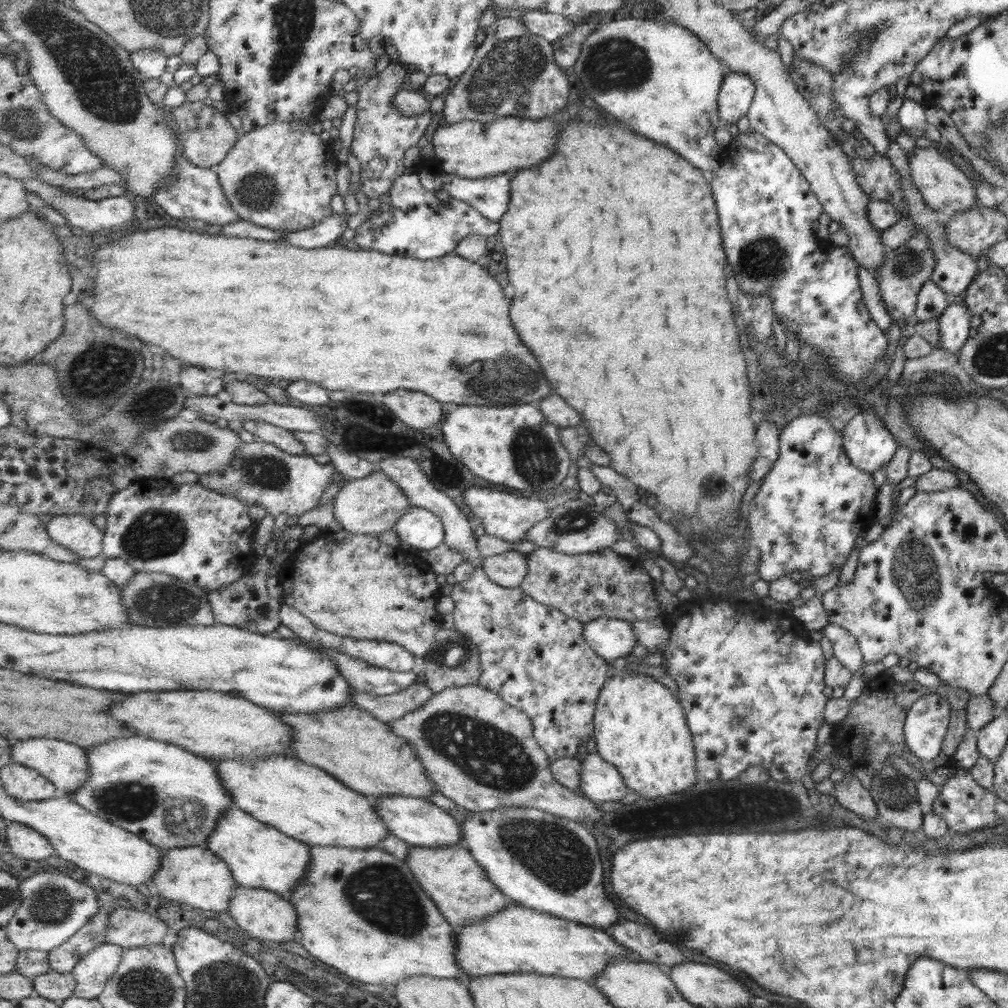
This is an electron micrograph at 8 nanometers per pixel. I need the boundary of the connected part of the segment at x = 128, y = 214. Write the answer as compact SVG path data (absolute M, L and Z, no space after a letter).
M26 178L21 181L21 185L31 192L36 193L43 201L53 206L64 218L69 225L81 228L86 231L107 230L115 226L123 226L135 218L135 206L133 201L125 195L109 197L103 200L93 200L85 197L77 197L63 191L59 186L54 187L46 181L38 178Z

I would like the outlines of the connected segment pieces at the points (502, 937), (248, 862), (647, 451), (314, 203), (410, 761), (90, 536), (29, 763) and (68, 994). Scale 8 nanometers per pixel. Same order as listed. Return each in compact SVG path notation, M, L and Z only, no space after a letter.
M515 902L480 923L456 929L456 935L459 944L457 965L461 965L463 973L471 977L529 972L585 980L593 984L605 968L617 960L647 962L632 956L628 948L603 928L590 927Z
M233 805L232 809L222 816L217 823L216 830L213 831L211 838L204 845L209 850L221 857L232 869L233 876L239 886L249 888L262 888L271 892L276 892L281 896L289 898L293 891L304 882L304 876L308 874L308 866L312 863L312 847L305 841L295 840L288 833L281 832L279 828L265 824L264 821L257 820L255 816L251 816L237 805Z
M607 120L605 128L573 122L565 124L557 154L554 152L546 162L533 168L515 172L511 181L511 194L511 208L499 222L499 234L509 256L509 280L515 286L513 322L517 324L517 332L521 332L525 344L537 352L537 360L541 360L545 376L553 380L553 390L561 394L573 408L577 408L585 422L589 422L594 442L609 452L610 466L639 486L642 493L653 494L661 509L679 514L681 523L685 525L687 522L693 528L693 535L707 537L711 530L743 534L745 515L744 507L740 506L741 497L750 484L749 474L758 456L758 446L755 442L755 426L747 418L749 390L745 362L739 354L737 330L733 326L731 306L725 298L725 252L721 250L715 204L699 170L695 170L695 165L691 166L689 160L671 148L629 132L619 122Z
M276 121L251 132L241 132L239 142L227 158L215 167L220 176L221 186L228 196L231 206L241 219L257 226L287 233L311 228L333 214L331 198L338 194L339 162L329 143L323 142L319 134L314 134L308 122Z
M343 705L331 709L306 715L303 713L279 713L289 726L294 730L294 743L292 749L297 753L297 758L306 764L325 769L332 773L337 780L343 781L349 788L364 793L365 796L381 798L387 795L415 796L426 799L431 793L436 793L436 784L428 777L424 761L416 753L416 748L407 740L392 731L392 725L373 716L371 712L357 706Z
M69 514L53 516L47 522L46 527L55 544L67 548L79 558L95 558L104 553L104 532L99 530L91 520L87 520L85 516L77 516L77 514L75 516L69 516Z
M49 737L13 740L10 748L14 763L37 769L43 776L56 784L59 796L70 796L77 789L84 787L90 777L88 751L81 745L66 740L50 739Z
M54 970L37 976L32 982L36 994L61 1006L65 1000L74 996L77 984L71 973L59 973Z

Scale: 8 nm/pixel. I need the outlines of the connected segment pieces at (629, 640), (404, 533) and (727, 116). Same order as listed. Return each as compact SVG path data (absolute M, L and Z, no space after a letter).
M617 618L593 620L585 624L584 639L608 661L631 653L640 642L633 624Z
M415 507L401 516L395 531L403 545L415 551L429 552L445 543L444 522L436 513L425 508Z
M729 71L721 85L718 103L720 122L736 124L741 116L746 115L751 106L754 85L751 78L744 73Z

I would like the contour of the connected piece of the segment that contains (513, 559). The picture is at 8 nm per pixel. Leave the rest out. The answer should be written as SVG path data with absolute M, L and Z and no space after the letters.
M515 550L484 558L483 565L488 577L505 588L521 587L528 575L529 554Z

